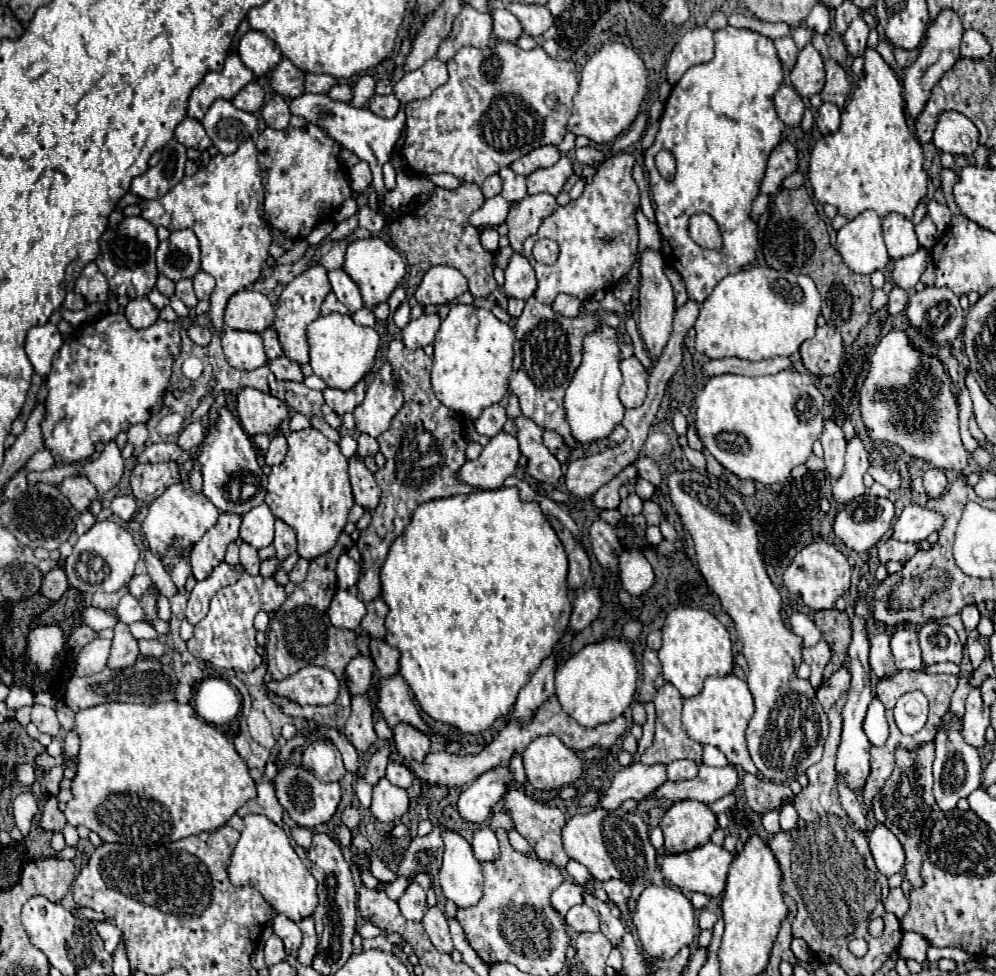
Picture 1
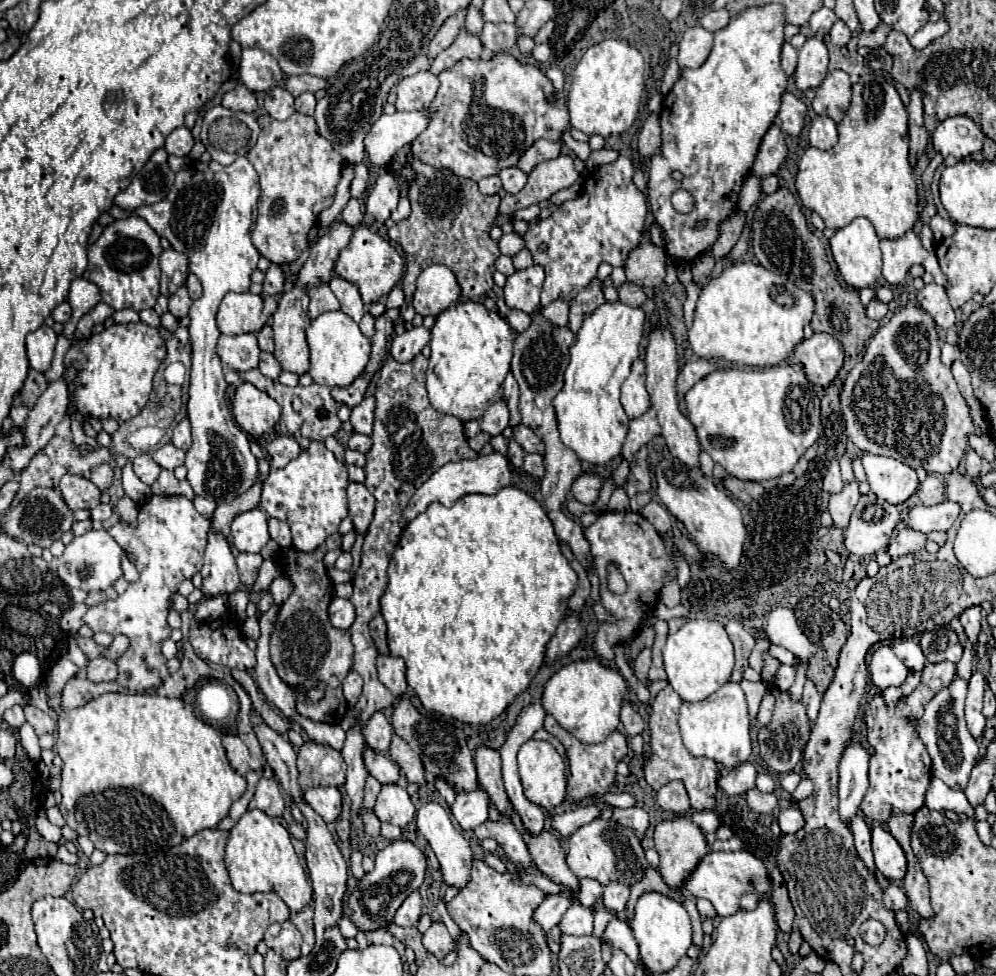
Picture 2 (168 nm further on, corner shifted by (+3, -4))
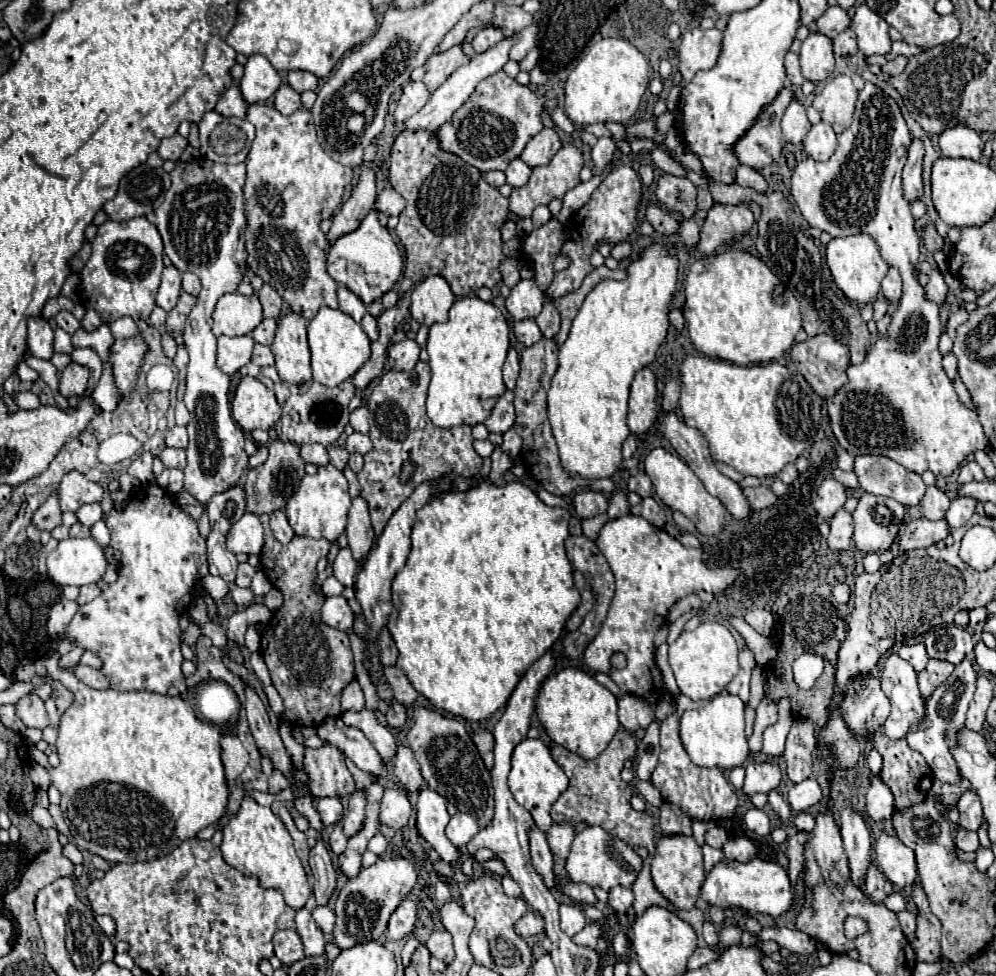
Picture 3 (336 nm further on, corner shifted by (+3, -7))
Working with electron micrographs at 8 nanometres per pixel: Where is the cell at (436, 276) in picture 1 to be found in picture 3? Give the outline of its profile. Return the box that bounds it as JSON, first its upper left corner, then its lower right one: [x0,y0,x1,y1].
[410,276,454,326]

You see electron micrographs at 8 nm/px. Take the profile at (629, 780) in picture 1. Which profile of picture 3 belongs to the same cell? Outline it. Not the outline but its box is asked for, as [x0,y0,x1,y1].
[546,822,574,858]

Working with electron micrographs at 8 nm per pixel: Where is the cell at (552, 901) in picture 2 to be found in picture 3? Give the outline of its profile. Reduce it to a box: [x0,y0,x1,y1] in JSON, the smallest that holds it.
[516,910,544,938]

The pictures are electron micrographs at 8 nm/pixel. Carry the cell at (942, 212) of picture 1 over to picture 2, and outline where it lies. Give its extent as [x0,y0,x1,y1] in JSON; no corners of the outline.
[929,214,954,241]

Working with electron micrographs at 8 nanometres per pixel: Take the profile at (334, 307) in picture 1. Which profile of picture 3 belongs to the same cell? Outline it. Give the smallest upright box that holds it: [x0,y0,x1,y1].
[246,104,352,320]

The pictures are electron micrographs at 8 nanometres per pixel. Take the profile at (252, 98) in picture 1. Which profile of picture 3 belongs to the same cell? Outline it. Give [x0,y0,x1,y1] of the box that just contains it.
[214,86,248,118]

